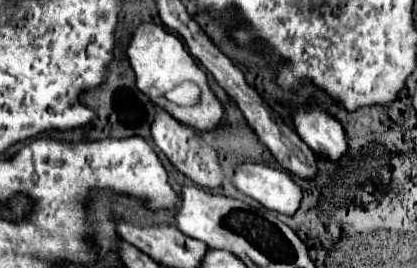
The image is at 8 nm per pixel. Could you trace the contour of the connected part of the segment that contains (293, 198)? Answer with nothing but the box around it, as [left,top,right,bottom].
[234,163,302,215]

